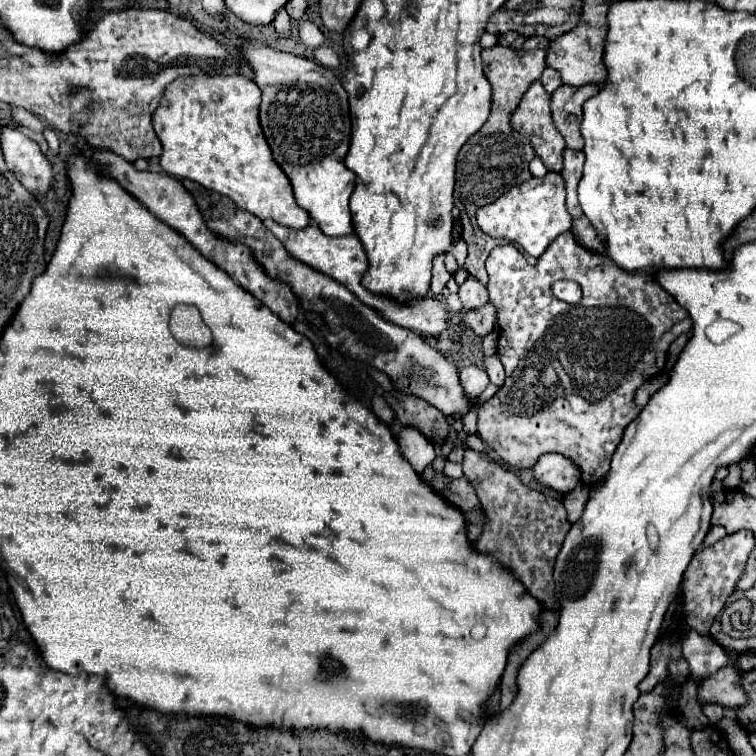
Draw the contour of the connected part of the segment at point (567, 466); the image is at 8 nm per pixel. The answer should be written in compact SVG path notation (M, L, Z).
M544 453L534 465L534 475L542 485L556 489L558 493L568 493L580 483L580 469L572 459L560 453Z

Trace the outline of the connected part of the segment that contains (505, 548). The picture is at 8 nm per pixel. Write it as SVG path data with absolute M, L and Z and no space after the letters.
M466 449L464 453L464 475L476 489L476 495L486 511L486 531L476 541L476 549L492 553L502 565L514 571L514 575L526 585L528 593L542 601L550 611L560 615L560 603L554 595L554 561L560 553L562 541L570 529L566 509L560 499L554 499L542 491L526 487L516 473L496 463L486 453Z

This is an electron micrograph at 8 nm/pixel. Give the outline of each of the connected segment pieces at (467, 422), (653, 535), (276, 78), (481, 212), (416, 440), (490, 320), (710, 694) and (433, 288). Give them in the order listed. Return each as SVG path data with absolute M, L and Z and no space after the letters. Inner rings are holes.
M476 406L470 413L465 415L462 419L463 429L462 431L458 432L458 437L461 440L462 444L465 443L468 434L476 433L477 427L477 415L480 407Z
M652 521L646 523L646 539L648 539L648 545L654 553L658 553L658 547L660 547L660 535L656 531L656 525Z
M244 39L240 53L254 71L254 81L262 91L260 123L272 147L276 163L288 175L296 203L310 213L326 235L344 237L354 233L350 195L356 175L344 165L350 149L350 105L348 93L326 69L310 59L278 51L276 47ZM302 161L302 163L294 163Z
M548 171L542 179L532 177L530 181L524 181L522 185L512 187L492 205L480 207L476 213L476 219L484 233L496 239L508 239L512 243L518 243L532 257L540 257L560 233L572 227L572 217L566 209L564 179L560 177L560 173L554 173L554 171Z
M402 425L396 439L400 443L402 455L412 463L412 467L418 473L422 473L424 467L434 461L434 447L432 447L432 443L416 427Z
M490 301L486 305L482 305L478 309L470 309L462 315L462 323L466 327L474 329L474 333L478 337L484 337L486 333L490 333L494 329L494 321L496 321L496 309Z
M726 665L710 675L698 687L698 701L720 703L730 709L740 709L748 703L742 687L742 671L736 665Z
M440 253L440 255L434 257L434 265L432 265L432 285L430 285L430 293L432 295L440 295L442 289L444 289L444 285L448 283L448 279L450 279L450 273L444 267L444 255Z

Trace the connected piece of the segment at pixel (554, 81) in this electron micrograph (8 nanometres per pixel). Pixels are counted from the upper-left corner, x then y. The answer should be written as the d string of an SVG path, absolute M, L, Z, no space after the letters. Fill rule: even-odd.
M548 67L548 69L544 71L544 75L540 77L540 81L544 83L544 89L546 89L548 93L554 93L560 85L564 85L564 83L562 83L560 73L558 73L558 71L554 71L552 67Z

